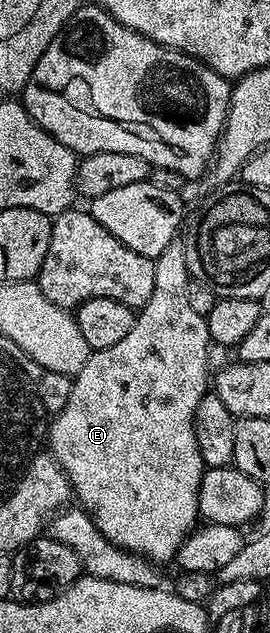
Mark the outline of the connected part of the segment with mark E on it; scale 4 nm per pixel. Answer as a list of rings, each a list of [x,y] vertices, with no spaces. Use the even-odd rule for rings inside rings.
[[[178,237],[170,245],[166,245],[166,249],[162,249],[162,253],[154,261],[154,293],[150,293],[150,301],[139,308],[134,329],[130,329],[130,333],[126,333],[126,337],[122,337],[118,345],[110,345],[110,349],[92,351],[89,354],[80,372],[72,379],[70,401],[66,401],[62,410],[55,412],[53,419],[56,420],[53,423],[51,420],[46,427],[47,450],[56,458],[56,464],[66,473],[75,502],[94,521],[94,525],[98,525],[98,529],[110,542],[118,545],[123,551],[140,555],[157,565],[171,564],[180,546],[197,526],[200,515],[198,503],[200,482],[206,470],[202,457],[198,453],[198,437],[194,437],[194,413],[198,409],[198,401],[202,401],[202,397],[210,391],[210,371],[208,375],[210,340],[207,318],[194,313],[194,308],[186,297],[189,282],[184,239]]]

